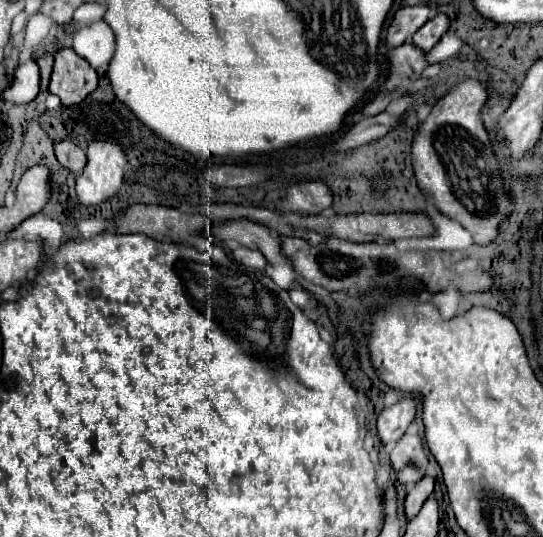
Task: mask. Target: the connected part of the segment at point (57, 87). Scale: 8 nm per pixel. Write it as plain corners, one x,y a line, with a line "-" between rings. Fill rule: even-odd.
63,48
55,54
49,92
59,96
65,106
81,104
97,88
97,72
75,50

